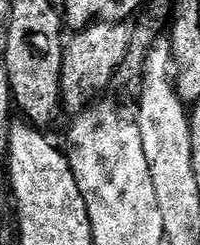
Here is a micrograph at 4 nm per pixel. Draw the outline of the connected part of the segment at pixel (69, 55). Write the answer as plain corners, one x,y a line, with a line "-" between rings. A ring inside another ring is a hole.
100,21
74,32
66,40
63,48
63,68
61,69
61,97
63,111
74,117
88,106
107,86
115,74
120,74
123,62
131,44
132,28
126,22
108,23

